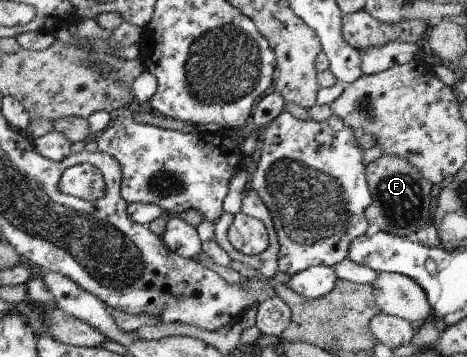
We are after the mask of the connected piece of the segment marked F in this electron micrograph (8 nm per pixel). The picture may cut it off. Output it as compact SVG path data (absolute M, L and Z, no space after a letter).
M383 153L381 158L366 168L366 180L373 196L373 201L366 210L366 218L371 225L377 224L381 231L405 237L414 236L431 220L429 192L433 188L433 182L425 179L409 160Z

